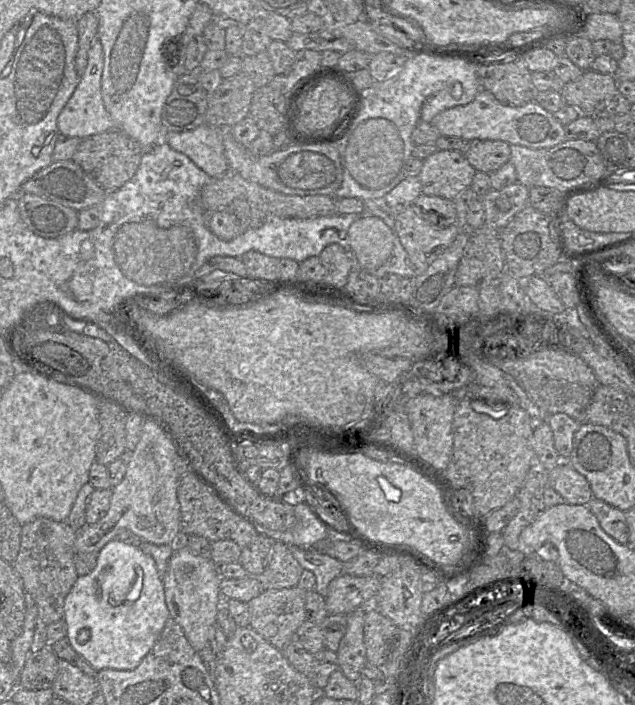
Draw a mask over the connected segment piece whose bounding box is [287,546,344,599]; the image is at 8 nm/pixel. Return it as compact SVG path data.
M297 546L287 547L303 570L309 570L315 575L314 590L325 599L330 582L344 572L344 564L325 552Z

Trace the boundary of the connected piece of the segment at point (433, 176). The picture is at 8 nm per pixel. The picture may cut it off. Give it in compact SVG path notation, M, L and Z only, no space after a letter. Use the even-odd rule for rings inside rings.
M437 150L423 160L418 178L422 194L453 200L470 188L475 174L463 153Z

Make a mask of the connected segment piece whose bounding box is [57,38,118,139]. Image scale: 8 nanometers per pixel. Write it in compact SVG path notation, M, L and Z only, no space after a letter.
M96 38L88 51L87 67L72 96L61 110L57 118L57 127L62 135L86 139L88 137L116 128L116 123L105 107L102 97L102 73L104 67L103 47Z

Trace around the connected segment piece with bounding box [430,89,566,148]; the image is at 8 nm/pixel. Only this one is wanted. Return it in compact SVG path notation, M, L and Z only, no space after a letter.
M483 89L478 92L472 102L440 112L430 124L441 136L451 136L469 142L491 140L528 148L549 148L566 139L565 126L554 117L553 113L545 110L535 101L517 107L502 105Z

